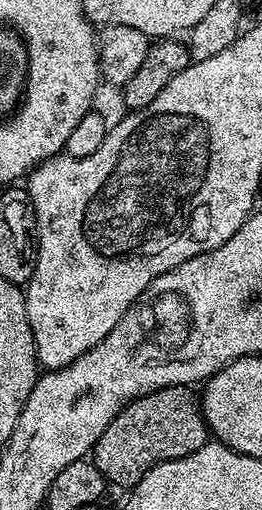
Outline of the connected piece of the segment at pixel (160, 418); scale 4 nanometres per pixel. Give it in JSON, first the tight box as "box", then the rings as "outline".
{"box":[91,386,211,488],"outline":[[[168,386],[144,394],[128,402],[107,424],[103,436],[94,444],[91,461],[103,472],[106,483],[124,488],[137,485],[151,468],[164,462],[191,456],[211,441],[209,426],[201,415],[201,404],[196,393],[187,386]]]}

